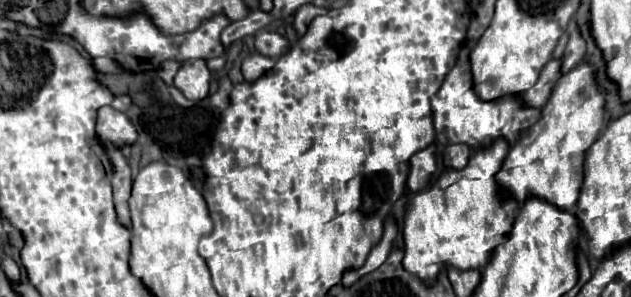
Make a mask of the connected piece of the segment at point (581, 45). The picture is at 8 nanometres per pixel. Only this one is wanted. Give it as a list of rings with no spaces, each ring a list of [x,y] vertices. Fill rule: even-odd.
[[[573,30],[569,44],[565,48],[565,54],[563,54],[563,72],[569,72],[573,66],[577,66],[583,60],[585,46],[587,46],[585,38],[579,34],[579,30]]]

